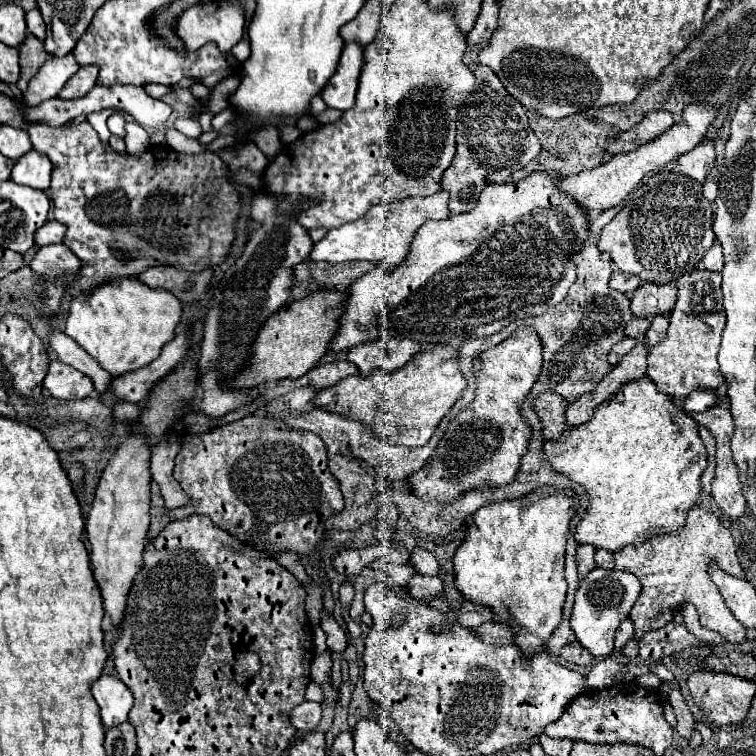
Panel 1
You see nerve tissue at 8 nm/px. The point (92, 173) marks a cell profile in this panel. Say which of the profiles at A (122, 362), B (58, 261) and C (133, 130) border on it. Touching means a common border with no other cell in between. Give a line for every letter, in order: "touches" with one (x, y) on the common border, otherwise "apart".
A: touches (106, 281)
B: touches (75, 254)
C: touches (138, 154)

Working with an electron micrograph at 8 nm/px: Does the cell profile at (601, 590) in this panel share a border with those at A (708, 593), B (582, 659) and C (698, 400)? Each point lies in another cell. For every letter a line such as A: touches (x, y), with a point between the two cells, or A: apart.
A: touches (637, 580)
B: touches (585, 648)
C: apart

